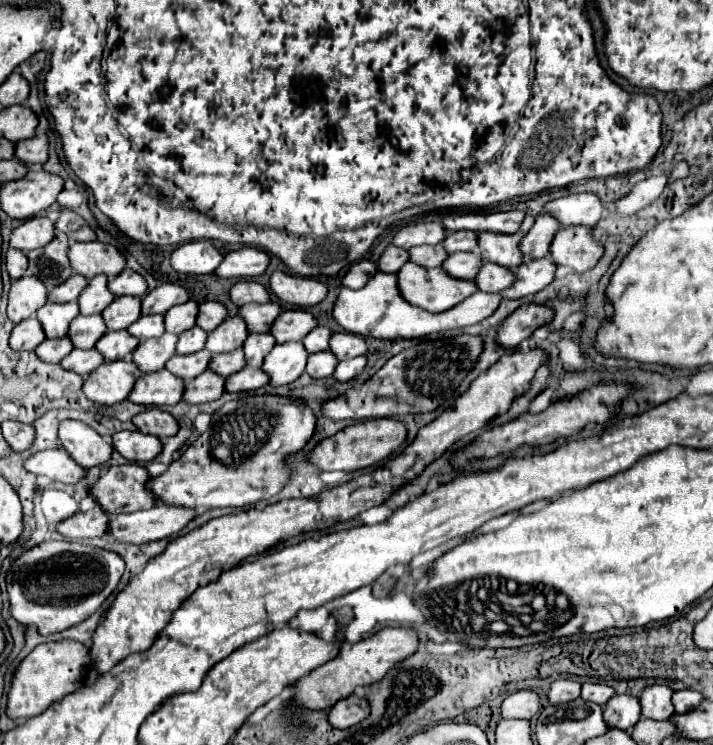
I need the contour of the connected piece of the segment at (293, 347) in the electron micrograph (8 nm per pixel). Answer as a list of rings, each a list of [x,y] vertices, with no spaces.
[[[284,342],[272,348],[262,368],[272,376],[270,380],[272,386],[282,386],[294,382],[304,372],[306,362],[308,362],[308,352],[302,342]]]

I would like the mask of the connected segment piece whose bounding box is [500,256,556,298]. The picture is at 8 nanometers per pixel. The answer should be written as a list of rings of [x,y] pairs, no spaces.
[[[548,256],[526,260],[516,270],[516,284],[512,284],[512,288],[508,288],[508,292],[500,292],[500,294],[510,296],[510,298],[532,296],[554,280],[554,272],[556,272],[556,264]]]

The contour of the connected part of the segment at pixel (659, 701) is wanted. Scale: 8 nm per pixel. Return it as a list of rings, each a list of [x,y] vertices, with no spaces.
[[[654,684],[644,690],[640,696],[642,706],[642,718],[650,720],[668,720],[674,716],[674,704],[672,704],[674,690],[664,684]]]

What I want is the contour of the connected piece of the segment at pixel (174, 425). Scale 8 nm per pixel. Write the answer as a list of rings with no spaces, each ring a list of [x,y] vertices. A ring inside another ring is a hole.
[[[150,408],[138,416],[132,418],[134,426],[144,432],[144,434],[154,434],[154,436],[174,436],[178,432],[178,422],[164,410]]]

